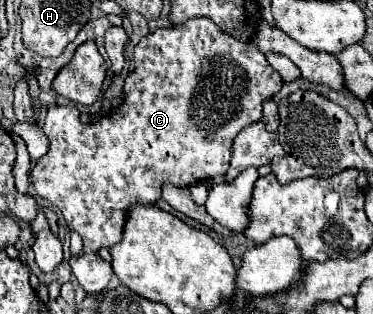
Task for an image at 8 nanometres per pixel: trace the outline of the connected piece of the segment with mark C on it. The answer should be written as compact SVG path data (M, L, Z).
M196 17L178 27L156 29L142 37L134 49L134 71L124 79L124 103L98 121L84 125L78 107L72 103L48 109L44 133L48 135L50 151L32 167L30 181L42 199L62 211L68 229L82 237L84 253L70 257L70 265L86 293L102 291L112 277L112 267L102 263L98 249L112 247L122 239L128 205L154 205L164 183L180 187L224 175L230 165L234 137L246 125L262 119L262 103L272 99L280 87L278 71L268 65L256 45L232 39L208 17Z

